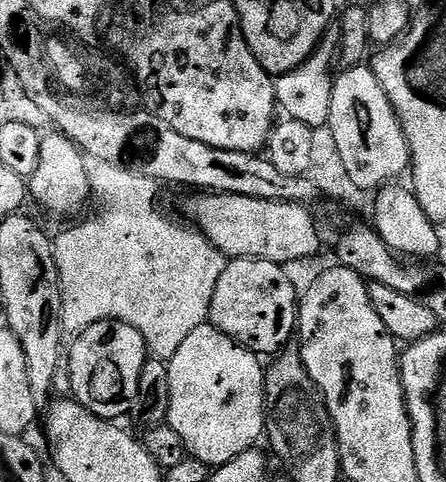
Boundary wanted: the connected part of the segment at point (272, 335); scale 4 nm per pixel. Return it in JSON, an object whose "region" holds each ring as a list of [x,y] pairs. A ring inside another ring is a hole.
{"region":[[[257,258],[225,261],[218,288],[214,288],[214,300],[210,300],[210,325],[255,354],[281,353],[298,330],[298,289],[284,270],[287,269],[281,263]]]}

